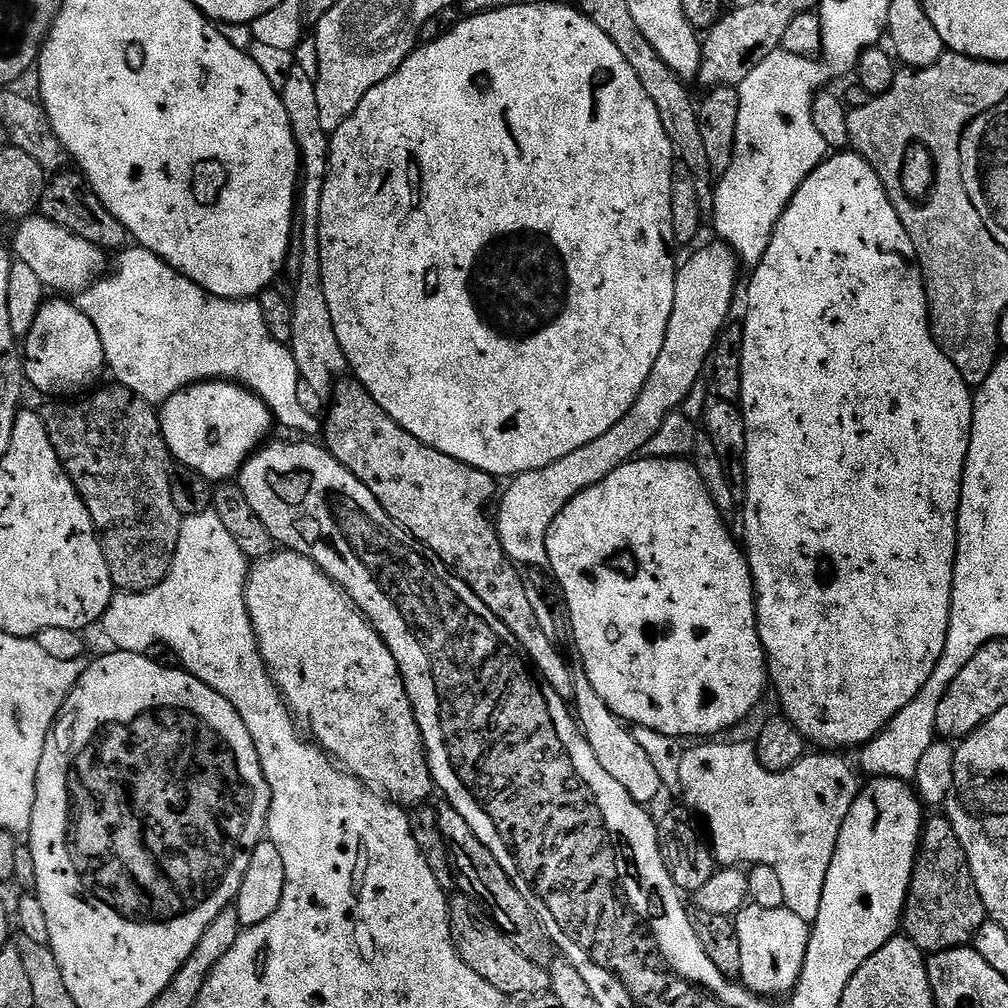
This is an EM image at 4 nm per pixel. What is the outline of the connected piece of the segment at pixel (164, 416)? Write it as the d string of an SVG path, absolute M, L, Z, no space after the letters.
M202 380L175 392L159 405L158 417L171 459L210 482L231 481L274 428L272 412L264 399L231 380Z

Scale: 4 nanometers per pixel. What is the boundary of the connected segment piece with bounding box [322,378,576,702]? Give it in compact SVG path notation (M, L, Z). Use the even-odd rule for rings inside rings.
M355 378L344 379L337 379L331 389L326 411L322 416L323 447L328 449L328 453L335 460L342 462L342 466L346 466L346 470L350 470L350 474L354 474L354 478L358 478L358 482L362 482L362 486L370 490L370 494L374 494L382 510L386 510L388 517L403 532L414 537L425 550L442 561L454 576L466 582L466 586L470 586L470 590L474 590L478 598L482 598L482 602L494 614L494 618L498 618L498 622L502 622L502 626L510 630L521 653L536 669L540 679L546 681L563 700L571 701L576 694L572 685L573 669L570 670L564 665L559 650L544 633L544 628L540 625L540 616L528 597L528 588L524 585L523 578L520 577L521 569L513 564L504 552L495 523L484 513L488 499L492 495L497 495L497 481L490 474L474 466L466 466L466 462L458 462L458 458L450 458L450 454L442 454L418 442L414 434L402 430L402 426L398 426L398 422L394 422L394 418L390 418L390 414L386 414L386 410L382 410L382 406L378 406L374 398L370 398L368 391Z

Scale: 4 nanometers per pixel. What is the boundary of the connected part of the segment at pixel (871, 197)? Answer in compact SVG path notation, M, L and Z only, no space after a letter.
M840 150L840 151L837 151L837 152L836 152L836 153L835 153L835 154L832 154L832 155L829 155L829 156L828 156L828 157L827 157L827 158L825 158L825 160L823 160L823 162L822 162L822 163L821 163L821 164L819 164L819 166L818 166L818 167L817 167L817 168L816 168L816 169L814 169L814 170L813 170L813 172L812 172L812 173L811 173L811 174L810 174L810 175L809 175L809 176L807 176L807 177L806 177L806 179L804 179L804 181L803 181L803 182L802 182L802 186L801 186L801 187L800 187L800 189L798 189L798 191L796 191L796 192L795 192L795 193L794 193L794 195L792 195L792 200L791 200L791 201L790 201L790 203L788 203L788 204L787 204L787 205L786 205L786 207L785 207L785 208L784 208L784 213L782 213L782 215L781 215L781 216L780 216L780 221L778 221L778 223L777 223L777 224L776 224L776 229L774 229L774 231L772 231L772 237L771 237L771 238L770 238L770 246L769 246L769 247L768 247L768 249L767 249L767 250L766 250L766 254L765 254L765 255L764 255L764 257L763 257L763 258L762 258L762 262L761 262L761 263L760 263L760 265L759 265L759 266L758 266L758 267L757 267L757 268L754 268L754 269L751 269L751 272L750 272L750 276L752 276L752 281L750 281L750 282L749 282L749 284L748 284L748 313L746 313L746 314L745 314L745 316L744 316L744 320L743 320L743 319L742 319L742 327L743 327L743 330L744 330L744 341L743 341L743 342L742 342L742 354L741 354L741 355L740 355L740 399L739 399L739 401L738 401L738 407L739 407L739 409L740 409L740 411L741 411L741 412L743 412L743 414L744 414L744 433L745 433L745 434L746 434L746 446L745 446L745 447L744 447L744 486L743 486L743 489L742 489L742 495L744 495L744 540L743 540L743 536L742 536L742 548L743 548L743 551L744 551L744 552L745 552L745 553L746 553L746 555L747 555L747 558L748 558L748 568L749 568L749 569L750 569L750 571L751 571L751 572L752 572L752 582L753 582L753 585L754 585L754 593L755 593L755 595L756 595L756 625L757 625L757 626L758 626L758 634L759 634L759 635L760 635L760 641L761 641L761 642L762 642L762 646L763 646L763 647L764 647L764 654L765 654L765 656L767 656L767 657L768 657L768 675L769 675L769 677L770 677L770 684L771 684L771 687L773 687L773 686L774 686L774 687L776 687L776 692L777 692L777 694L778 694L778 695L780 695L780 704L781 704L781 706L782 706L782 707L784 707L784 709L782 709L782 712L783 712L783 715L784 715L784 716L785 716L785 717L786 717L786 718L787 718L787 719L788 719L788 721L790 721L790 722L791 722L791 723L792 723L792 727L793 727L793 728L796 728L796 729L798 729L798 731L800 731L800 732L801 732L801 733L802 733L802 735L803 735L803 736L804 736L804 739L805 739L805 741L807 741L807 743L808 743L808 744L809 744L809 745L812 745L812 744L817 744L817 746L818 746L818 747L820 747L820 748L817 748L817 749L820 749L820 750L844 750L844 749L840 749L840 748L852 748L852 747L854 747L854 748L853 748L853 749L855 749L855 748L856 748L856 747L857 747L857 746L863 746L863 745L865 745L865 744L867 744L867 743L868 743L868 741L870 741L870 740L873 740L873 738L875 738L875 737L876 737L876 735L878 735L878 734L879 734L879 733L880 733L880 731L882 731L882 730L883 730L883 728L884 728L884 727L885 727L885 726L887 726L887 725L888 725L888 723L889 723L889 722L890 722L890 721L892 721L892 719L893 719L893 718L894 718L894 714L898 714L898 710L902 710L902 706L910 706L910 702L911 702L911 701L912 701L912 699L913 699L913 698L914 698L914 694L918 694L918 690L922 690L922 686L926 686L926 678L928 678L928 677L929 677L929 676L930 676L930 674L931 674L931 673L932 673L932 670L933 670L933 668L934 668L934 666L935 666L935 665L936 665L936 662L937 662L937 660L938 660L938 658L942 658L942 650L943 650L943 649L944 649L944 647L945 647L945 646L946 646L946 634L947 634L947 633L948 633L948 627L949 627L949 626L950 626L950 610L951 610L951 609L952 609L952 587L953 587L953 586L954 586L954 566L955 566L955 565L956 565L956 519L957 519L957 518L958 518L958 506L959 506L959 505L960 505L960 483L961 483L961 482L962 482L962 478L963 478L963 477L964 477L964 463L965 463L965 462L966 462L966 454L967 454L967 453L968 453L968 447L969 447L969 446L970 446L970 434L971 434L971 433L972 433L972 402L973 402L973 399L974 399L974 392L973 392L973 389L972 389L972 388L971 388L971 387L970 387L970 385L968 385L968 384L967 384L967 382L965 382L965 381L964 381L964 379L963 379L963 378L962 378L962 374L958 374L958 370L957 370L957 369L956 369L956 367L954 367L954 365L953 365L953 364L951 364L951 363L950 363L950 362L949 362L949 361L948 361L948 360L946 360L946 359L944 359L944 356L943 356L943 355L942 355L942 354L941 354L941 353L940 353L940 347L939 347L939 346L938 346L938 345L937 345L937 344L936 344L936 343L935 343L935 342L934 342L934 338L933 338L933 337L932 337L932 331L931 331L931 330L930 330L930 329L929 329L929 328L928 328L928 299L927 299L927 298L926 298L926 290L925 290L925 289L924 289L924 279L922 279L922 277L920 277L920 266L919 266L919 264L917 264L917 263L915 263L915 262L914 262L914 261L915 261L915 259L916 259L916 255L915 255L915 254L914 254L914 250L913 250L913 249L912 249L912 243L911 243L911 242L910 242L910 238L909 238L909 237L908 237L908 235L907 235L907 234L906 234L906 230L905 230L905 229L904 229L904 227L903 227L903 226L902 226L902 222L901 222L901 221L900 221L900 219L899 219L899 218L898 218L898 214L897 214L897 213L896 213L896 211L895 211L895 210L894 210L894 206L893 206L893 205L892 205L892 204L891 204L891 202L889 202L889 200L888 200L888 195L887 195L887 194L886 194L886 190L885 190L885 189L884 189L884 187L883 187L883 186L882 186L882 182L881 182L881 181L880 181L880 179L879 179L879 178L878 178L878 174L877 174L877 173L876 173L876 172L875 172L875 170L873 170L873 168L871 168L871 167L870 167L870 166L869 166L869 165L868 165L868 164L867 164L867 162L866 162L866 161L865 161L865 160L863 160L863 159L862 159L862 158L861 158L861 157L860 157L860 155L858 155L858 153L857 153L857 152L854 152L854 151L851 151L851 150Z

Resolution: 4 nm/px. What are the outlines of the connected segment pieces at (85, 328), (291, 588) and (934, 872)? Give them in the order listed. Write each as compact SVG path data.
M48 298L38 310L34 318L34 326L22 340L22 355L24 361L24 378L41 392L44 398L76 398L89 390L95 389L101 383L100 375L105 375L104 351L102 340L98 338L98 330L94 330L94 322L82 314L82 310L68 298Z
M276 550L273 551L271 556L265 556L263 560L257 560L251 565L244 597L246 598L248 613L252 619L252 628L256 631L256 641L260 647L260 653L264 659L264 664L268 667L268 675L271 676L276 684L276 689L284 697L284 703L287 704L289 712L303 727L305 724L312 731L313 737L311 736L311 739L339 767L347 770L356 779L361 780L363 784L367 784L369 788L377 793L383 794L389 801L395 802L400 806L423 805L427 801L424 799L431 792L434 792L434 785L432 783L432 775L428 769L428 755L424 753L422 736L418 730L416 719L412 714L412 704L408 701L408 695L404 690L404 683L400 677L400 671L394 662L393 655L390 654L387 646L382 642L380 635L372 629L368 619L349 600L347 594L325 572L318 570L318 566L314 566L314 562L310 562L306 557L300 556L296 552Z
M939 815L923 821L920 849L916 851L916 865L902 921L903 935L925 954L971 945L978 930L986 923L984 903L974 886L968 856L962 850L947 815Z

